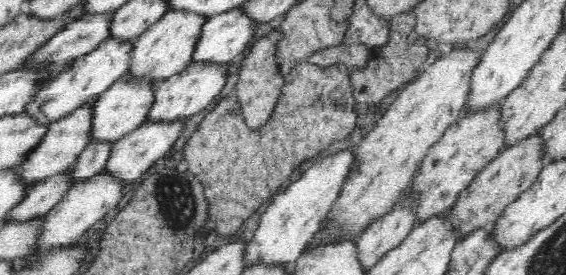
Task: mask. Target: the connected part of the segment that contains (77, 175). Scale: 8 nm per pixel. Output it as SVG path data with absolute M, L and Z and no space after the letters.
M92 142L78 157L77 162L71 167L71 184L79 181L89 181L93 176L104 171L113 143Z

